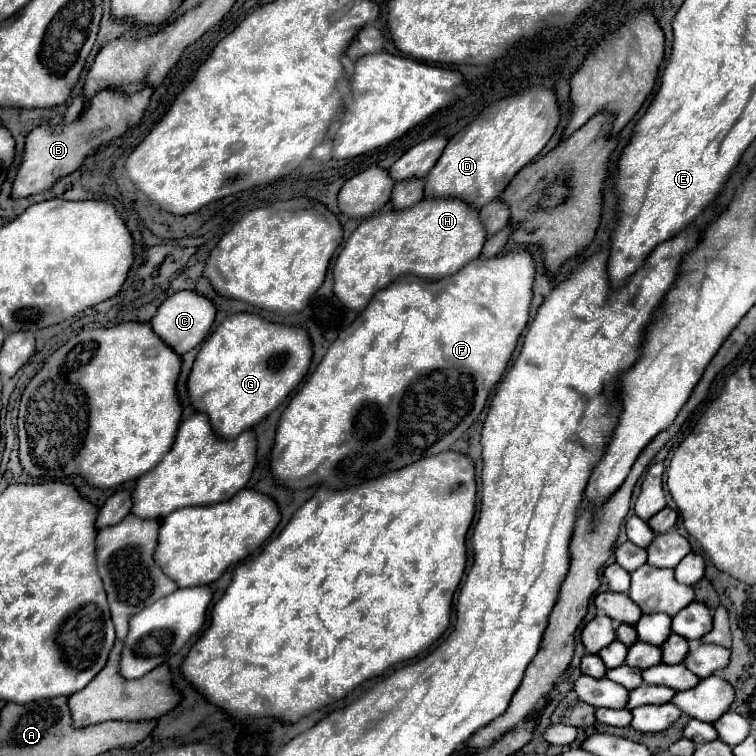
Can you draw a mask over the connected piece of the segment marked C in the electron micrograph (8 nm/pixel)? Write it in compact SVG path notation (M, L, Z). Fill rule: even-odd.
M182 290L182 292L172 294L170 298L166 298L160 304L160 308L158 308L156 316L150 320L150 324L152 324L154 332L174 348L176 354L184 354L206 338L206 334L210 332L210 326L214 324L214 318L216 318L216 306L212 300L208 300L206 296L202 296L194 290Z

